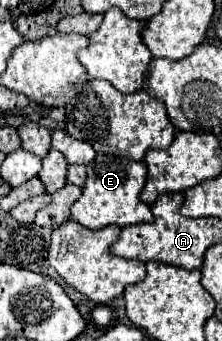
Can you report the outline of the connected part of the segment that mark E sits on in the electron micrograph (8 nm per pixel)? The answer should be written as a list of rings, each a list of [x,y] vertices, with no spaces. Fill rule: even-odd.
[[[100,153],[96,155],[94,161],[86,165],[86,169],[88,169],[88,179],[86,185],[82,187],[82,197],[72,205],[72,219],[76,219],[88,229],[102,229],[112,223],[120,227],[146,223],[154,217],[150,205],[144,205],[140,199],[148,175],[144,161],[130,161]]]

